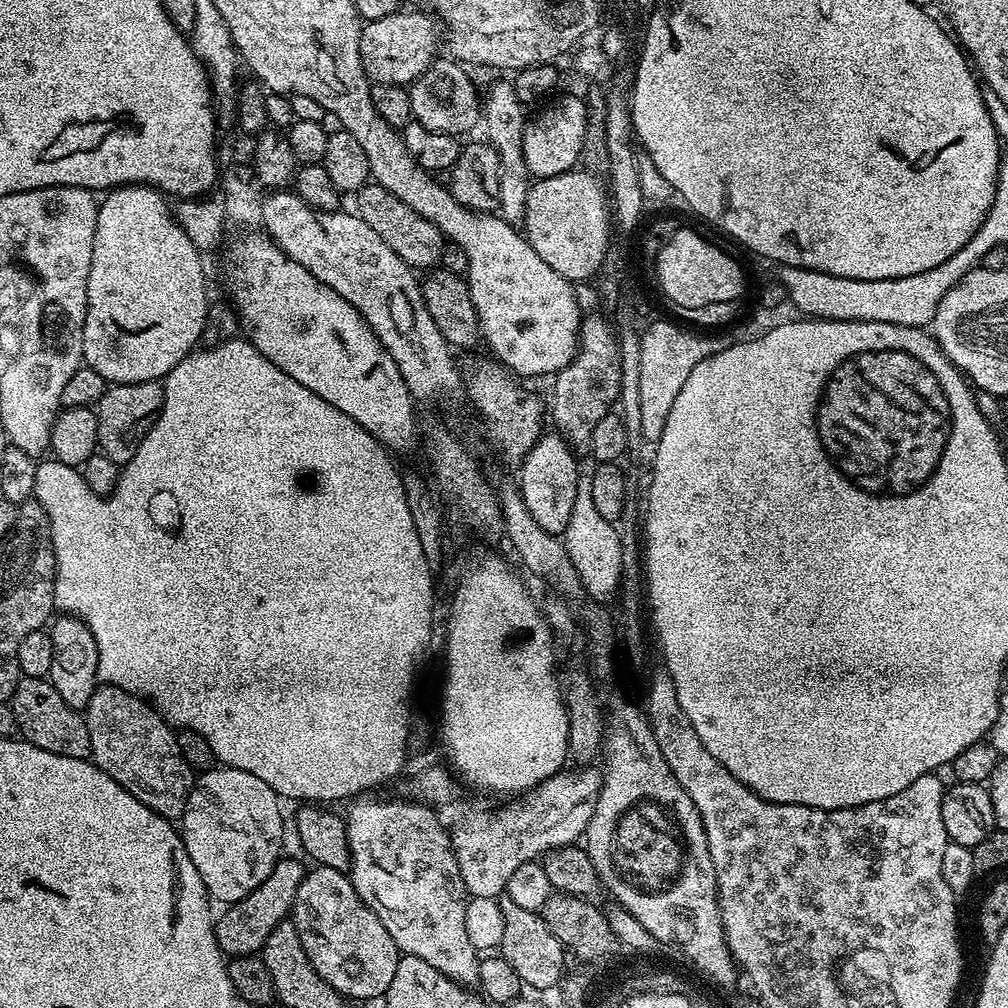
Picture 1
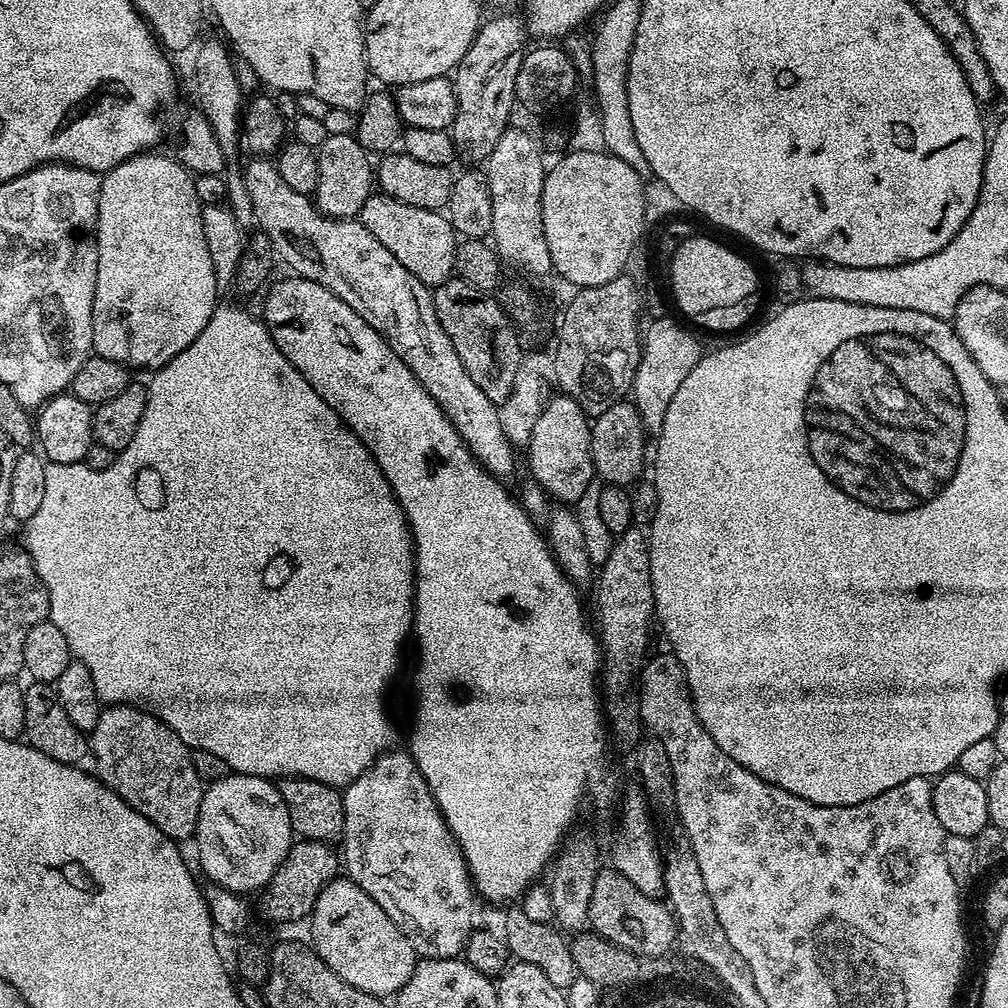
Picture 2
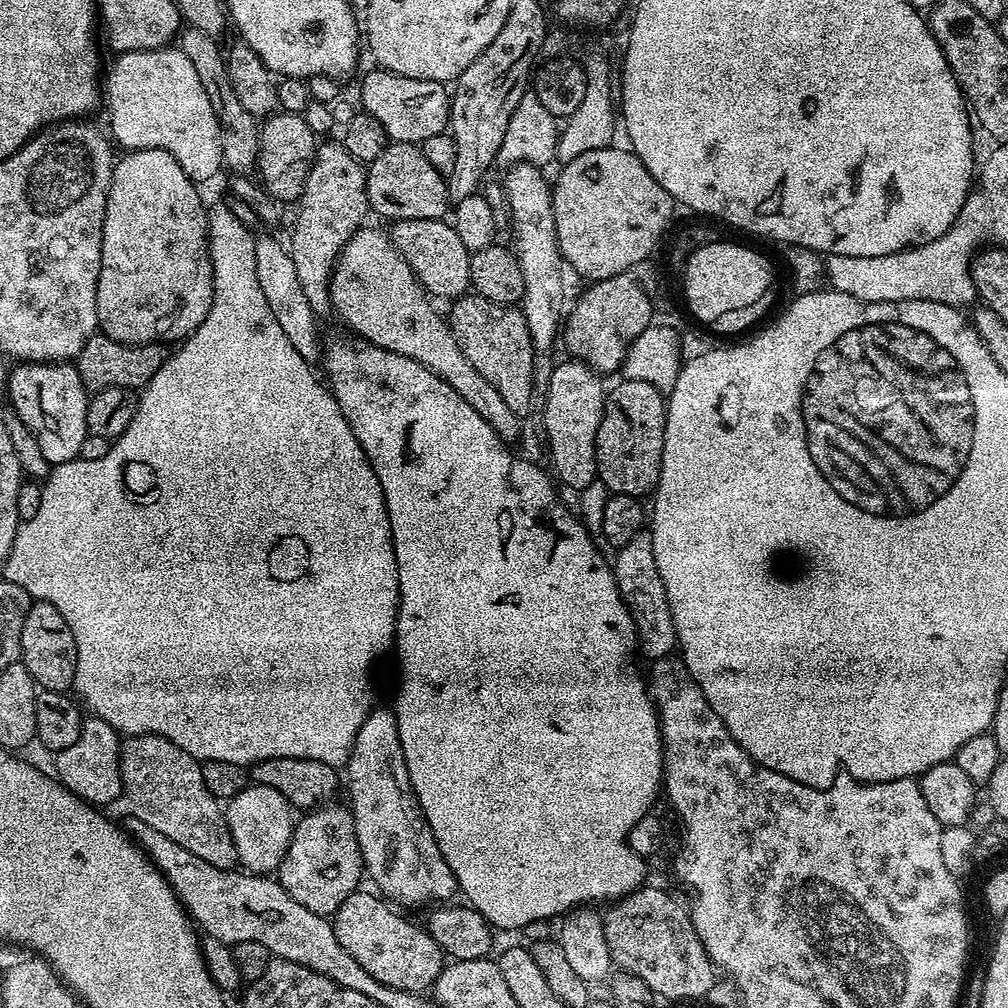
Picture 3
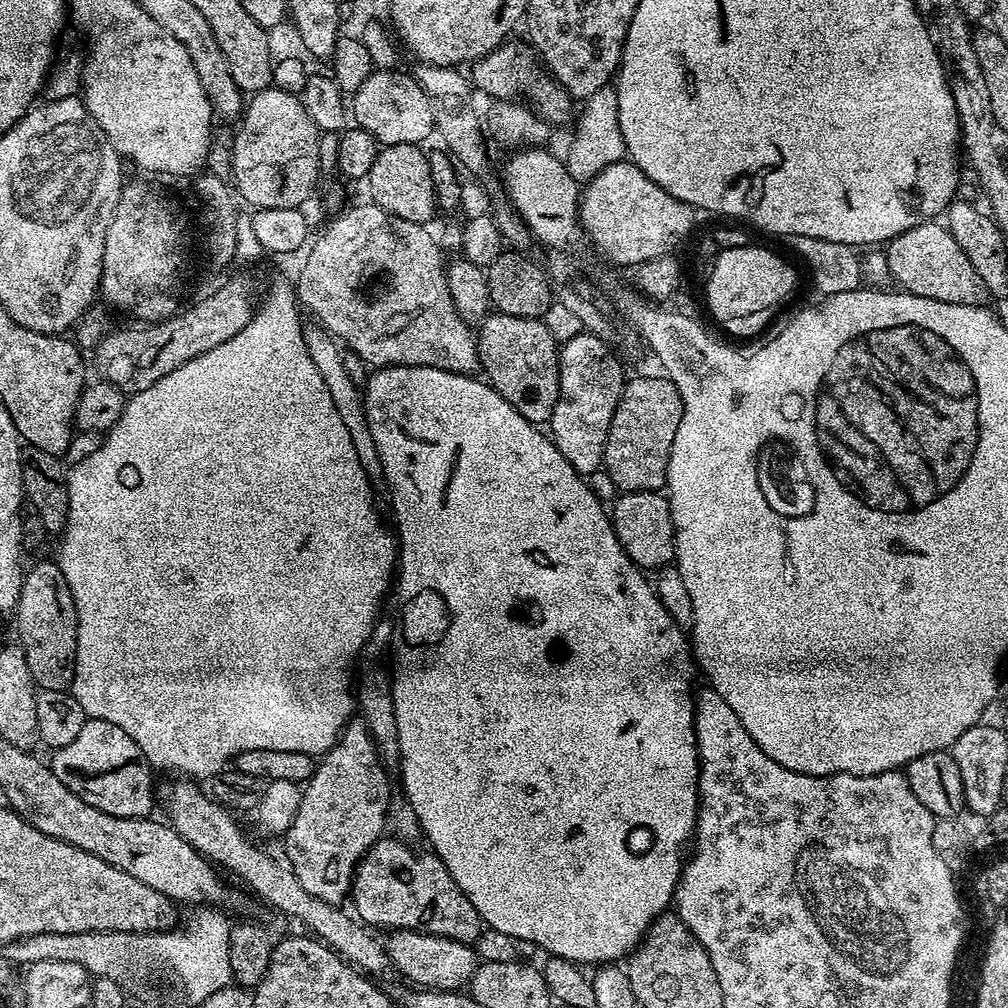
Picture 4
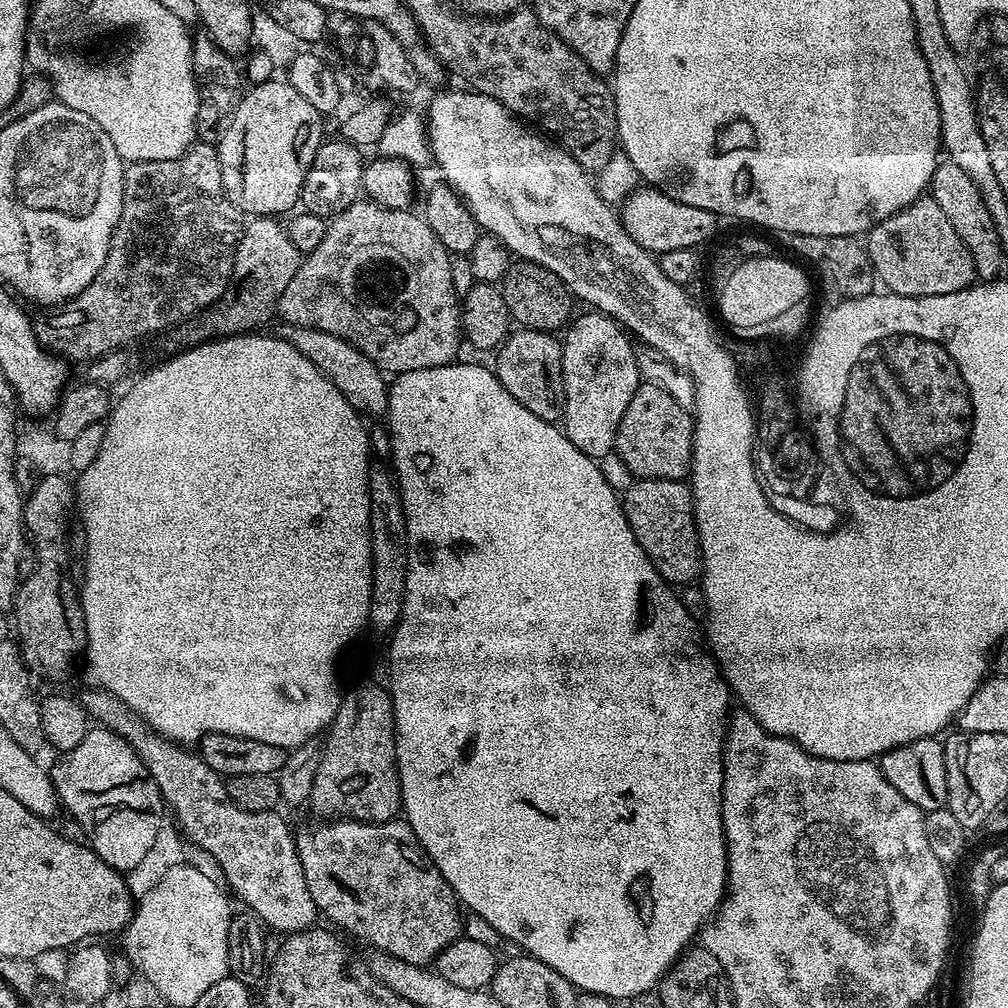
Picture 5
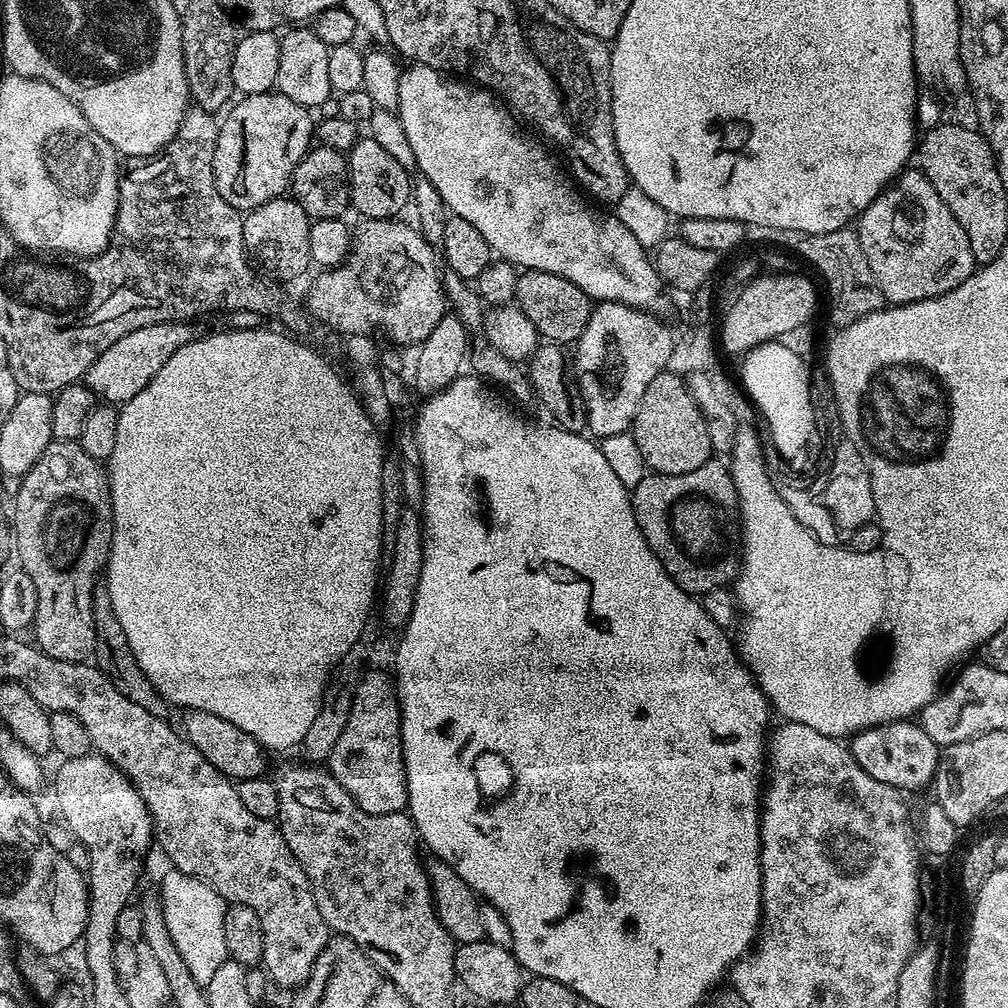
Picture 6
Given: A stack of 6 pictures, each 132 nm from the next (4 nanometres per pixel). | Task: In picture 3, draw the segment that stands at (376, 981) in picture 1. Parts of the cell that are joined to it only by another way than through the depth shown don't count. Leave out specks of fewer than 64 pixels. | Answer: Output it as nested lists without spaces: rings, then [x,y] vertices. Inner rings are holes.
[[[364,891],[352,892],[331,917],[338,942],[342,942],[350,958],[354,958],[366,974],[374,974],[378,982],[398,990],[427,993],[446,963],[440,944],[429,934],[427,927],[420,925],[419,928],[406,917],[399,916],[396,913],[399,911],[387,899],[381,898],[375,891]]]

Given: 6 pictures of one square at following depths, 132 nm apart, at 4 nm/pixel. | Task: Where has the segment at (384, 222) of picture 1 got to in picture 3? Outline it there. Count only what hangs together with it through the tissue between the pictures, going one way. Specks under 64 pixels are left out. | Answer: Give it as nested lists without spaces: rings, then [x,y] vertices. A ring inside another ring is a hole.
[[[447,219],[398,220],[391,225],[391,228],[393,247],[409,264],[415,278],[430,297],[437,301],[455,302],[469,291],[472,282],[470,253],[466,246],[462,246],[462,238],[458,238],[458,234]]]

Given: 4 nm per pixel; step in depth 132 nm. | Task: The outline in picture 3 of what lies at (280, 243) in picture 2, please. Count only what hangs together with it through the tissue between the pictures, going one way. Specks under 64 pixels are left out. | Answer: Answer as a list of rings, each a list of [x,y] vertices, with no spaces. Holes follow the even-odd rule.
[[[191,26],[185,27],[178,37],[178,47],[180,51],[186,54],[186,58],[190,58],[190,63],[194,65],[194,71],[197,72],[198,78],[202,78],[202,86],[206,89],[206,95],[210,97],[210,106],[214,106],[214,114],[218,118],[218,126],[220,127],[220,137],[222,138],[222,154],[224,155],[224,163],[227,171],[232,174],[248,174],[256,168],[256,155],[260,152],[260,130],[261,125],[258,123],[257,117],[250,114],[250,110],[246,110],[246,106],[242,106],[242,102],[238,102],[238,94],[234,94],[234,86],[228,77],[228,66],[226,63],[225,53],[220,52],[217,37],[202,34],[202,30]]]

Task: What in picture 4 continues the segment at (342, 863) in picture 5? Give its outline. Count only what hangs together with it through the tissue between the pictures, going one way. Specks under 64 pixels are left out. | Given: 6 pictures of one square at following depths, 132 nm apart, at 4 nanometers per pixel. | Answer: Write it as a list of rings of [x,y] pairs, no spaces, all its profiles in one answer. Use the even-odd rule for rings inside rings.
[[[388,839],[377,840],[376,845],[360,859],[356,868],[356,877],[352,880],[350,893],[350,904],[356,907],[355,915],[368,926],[389,924],[389,929],[392,930],[405,928],[411,932],[429,932],[431,936],[450,938],[469,946],[475,945],[482,931],[482,921],[470,898],[466,898],[458,882],[450,878],[450,870],[446,870],[446,866],[436,857],[435,852],[415,852],[413,845],[403,839]]]

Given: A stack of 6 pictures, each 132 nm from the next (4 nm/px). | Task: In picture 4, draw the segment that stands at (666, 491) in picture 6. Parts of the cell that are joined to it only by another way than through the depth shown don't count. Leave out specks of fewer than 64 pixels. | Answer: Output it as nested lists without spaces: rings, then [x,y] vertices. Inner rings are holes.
[[[620,492],[611,501],[612,529],[626,554],[641,570],[659,570],[676,559],[676,535],[668,497],[659,492]]]

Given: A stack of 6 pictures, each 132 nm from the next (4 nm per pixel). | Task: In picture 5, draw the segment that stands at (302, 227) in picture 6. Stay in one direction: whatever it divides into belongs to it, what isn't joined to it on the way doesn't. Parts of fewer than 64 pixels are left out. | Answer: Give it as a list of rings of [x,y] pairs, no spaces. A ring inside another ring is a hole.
[[[258,216],[243,225],[240,240],[236,243],[231,287],[220,303],[213,304],[199,318],[179,325],[181,345],[195,346],[213,338],[246,334],[273,319],[279,296],[298,272],[302,261],[302,253],[295,248],[289,229],[280,222],[275,216]]]

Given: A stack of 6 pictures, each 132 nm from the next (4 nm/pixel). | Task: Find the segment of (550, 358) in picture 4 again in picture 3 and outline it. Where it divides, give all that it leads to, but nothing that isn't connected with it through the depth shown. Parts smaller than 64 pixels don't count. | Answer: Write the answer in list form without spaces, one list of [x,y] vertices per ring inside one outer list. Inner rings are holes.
[[[475,294],[461,296],[451,308],[452,313],[447,313],[446,321],[461,353],[474,366],[474,370],[478,370],[494,386],[510,410],[524,414],[531,406],[536,391],[538,353],[532,345],[530,330],[527,329],[521,309],[507,304],[495,304]]]

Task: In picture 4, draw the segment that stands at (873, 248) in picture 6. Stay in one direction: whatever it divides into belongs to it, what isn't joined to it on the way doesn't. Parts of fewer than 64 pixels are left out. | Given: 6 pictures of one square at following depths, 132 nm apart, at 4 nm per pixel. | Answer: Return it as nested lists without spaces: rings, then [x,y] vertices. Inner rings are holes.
[[[940,222],[919,224],[902,234],[898,234],[886,245],[888,257],[888,275],[893,281],[897,280],[903,291],[921,296],[934,298],[938,302],[950,302],[962,306],[984,306],[990,300],[990,293],[978,278],[978,270],[970,263],[970,258],[954,242],[947,227]]]

